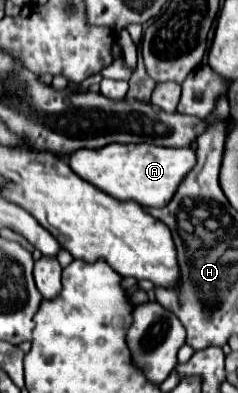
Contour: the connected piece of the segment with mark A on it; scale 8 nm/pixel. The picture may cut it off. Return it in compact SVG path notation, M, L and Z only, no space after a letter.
M112 143L106 145L104 149L78 149L76 153L70 155L68 165L76 175L88 179L92 185L96 185L98 189L106 191L108 195L120 201L134 199L144 207L164 207L170 203L184 177L196 167L196 151L192 147L158 147L152 143L128 143L128 145Z

